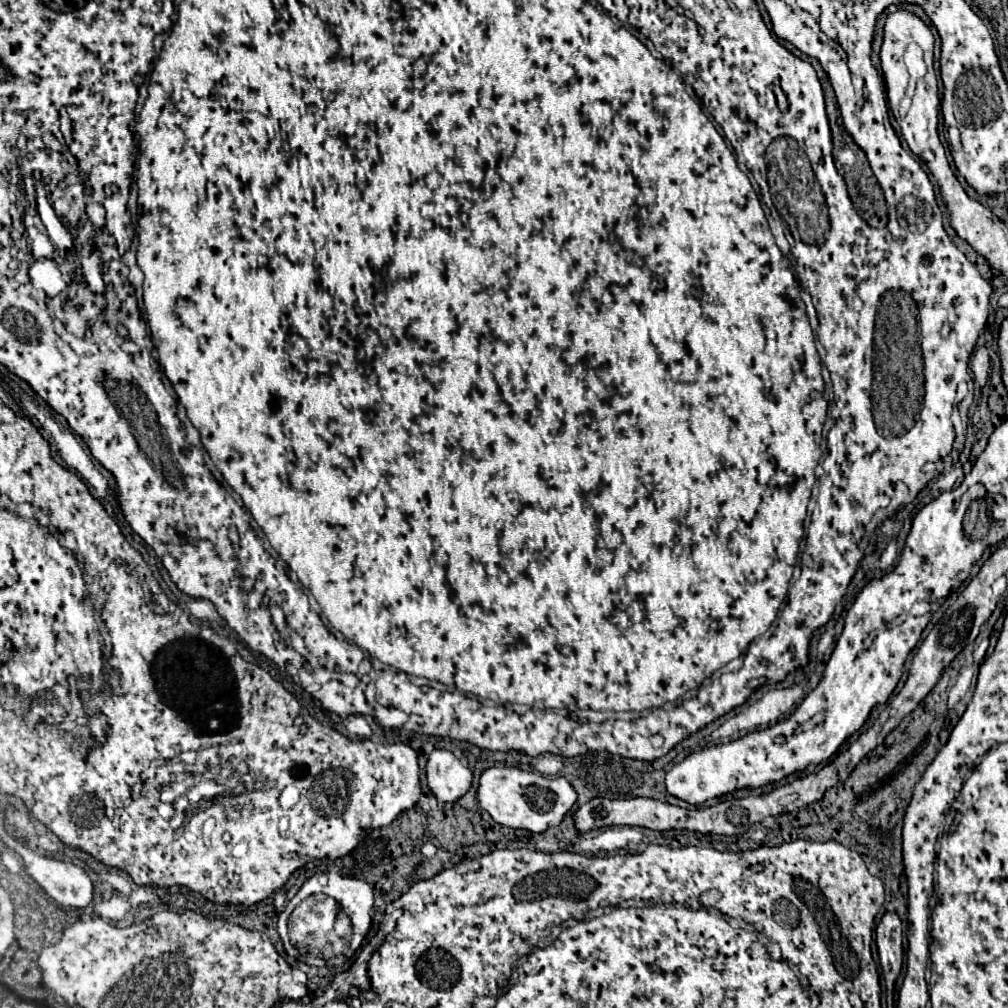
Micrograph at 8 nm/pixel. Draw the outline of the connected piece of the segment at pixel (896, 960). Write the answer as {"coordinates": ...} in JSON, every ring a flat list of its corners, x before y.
{"coordinates":[[886,912,876,926,876,946,887,994,895,994,895,983,902,970,902,922,896,912]]}

